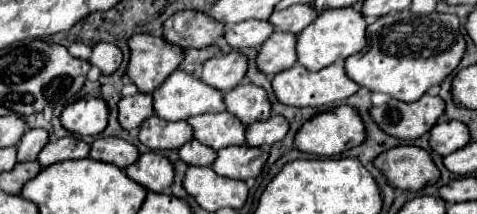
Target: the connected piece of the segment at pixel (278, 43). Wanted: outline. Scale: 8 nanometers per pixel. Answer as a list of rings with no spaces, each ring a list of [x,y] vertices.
[[[275,31],[257,51],[257,69],[267,77],[289,69],[295,63],[295,35]]]

